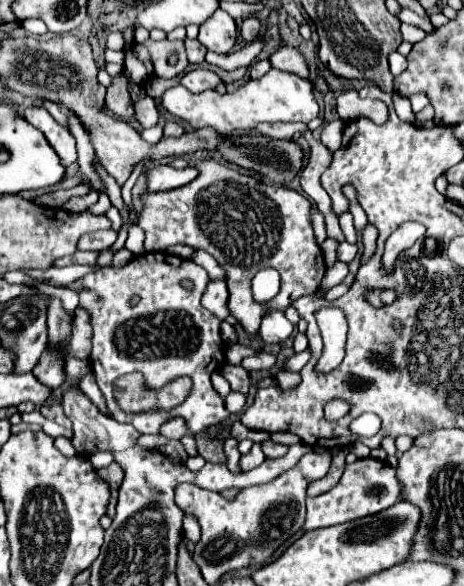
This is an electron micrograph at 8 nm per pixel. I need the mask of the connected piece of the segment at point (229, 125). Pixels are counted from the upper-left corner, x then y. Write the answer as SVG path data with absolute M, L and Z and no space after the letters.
M271 68L265 76L257 80L247 80L243 86L227 94L219 94L217 90L193 94L177 84L165 90L165 94L161 96L161 108L167 110L171 116L179 118L183 124L191 126L193 130L213 128L221 138L227 138L237 130L253 130L261 122L309 122L315 118L315 96L313 84L309 80L291 72Z

